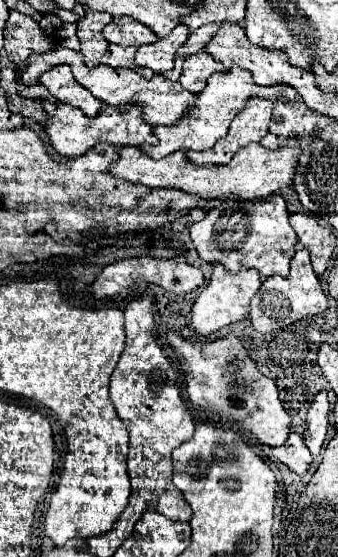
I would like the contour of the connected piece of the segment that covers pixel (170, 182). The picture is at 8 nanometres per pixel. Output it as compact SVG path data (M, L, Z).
M285 139L279 149L267 149L261 143L249 143L235 153L227 165L193 165L185 159L185 151L175 151L165 159L151 159L139 147L117 147L117 159L113 161L113 177L145 187L181 189L195 193L201 199L215 199L221 195L239 195L245 201L265 199L283 187L293 185L297 159L301 157L301 143L297 139Z

